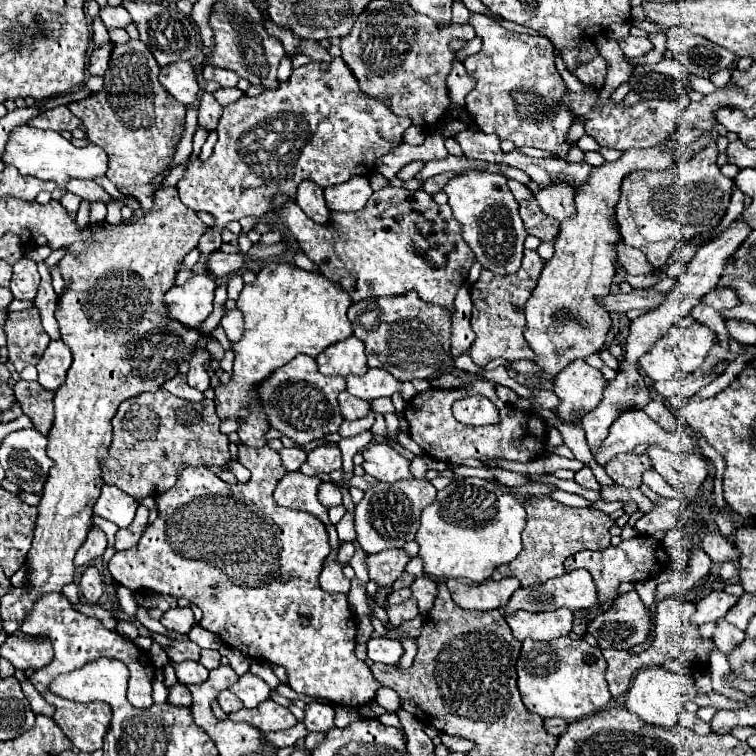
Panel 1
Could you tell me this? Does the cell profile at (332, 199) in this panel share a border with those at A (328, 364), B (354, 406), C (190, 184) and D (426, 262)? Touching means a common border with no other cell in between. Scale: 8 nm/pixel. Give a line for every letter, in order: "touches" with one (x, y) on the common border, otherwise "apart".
A: apart
B: apart
C: touches (345, 181)
D: touches (354, 211)

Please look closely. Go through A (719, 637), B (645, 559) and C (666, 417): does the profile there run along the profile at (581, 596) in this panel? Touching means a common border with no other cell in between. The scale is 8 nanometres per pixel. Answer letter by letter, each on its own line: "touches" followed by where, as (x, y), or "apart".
A: apart
B: touches (593, 583)
C: apart

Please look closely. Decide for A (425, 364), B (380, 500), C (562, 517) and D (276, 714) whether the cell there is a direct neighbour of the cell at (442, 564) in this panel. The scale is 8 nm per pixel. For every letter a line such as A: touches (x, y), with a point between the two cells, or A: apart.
A: apart
B: touches (421, 514)
C: touches (521, 541)
D: apart

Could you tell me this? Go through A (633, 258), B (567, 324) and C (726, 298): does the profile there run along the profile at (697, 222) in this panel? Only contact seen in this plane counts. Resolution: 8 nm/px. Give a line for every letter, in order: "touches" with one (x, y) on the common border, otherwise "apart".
A: touches (638, 250)
B: touches (620, 191)
C: apart

